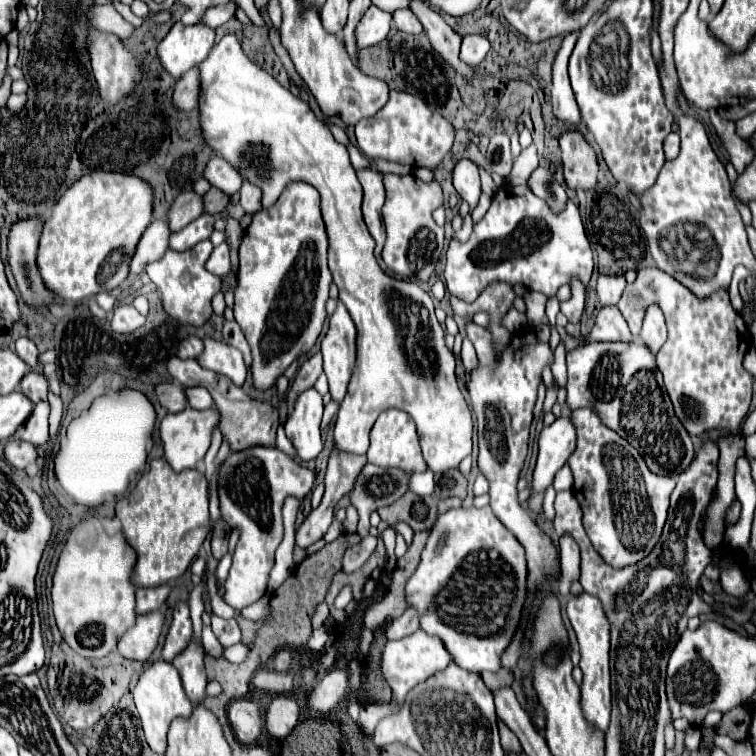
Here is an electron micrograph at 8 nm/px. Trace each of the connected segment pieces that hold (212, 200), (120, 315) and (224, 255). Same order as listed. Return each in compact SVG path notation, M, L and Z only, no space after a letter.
M209 189L205 195L203 195L203 209L205 209L205 213L209 213L209 215L219 215L219 213L223 213L225 211L225 207L227 207L227 203L229 203L229 197L225 195L225 193L221 193L219 189Z
M119 305L111 317L111 329L115 333L133 333L145 323L145 317L131 305Z
M221 243L219 247L213 249L211 257L207 259L207 271L217 275L217 277L225 277L231 271L231 261L229 261L229 247L225 243Z

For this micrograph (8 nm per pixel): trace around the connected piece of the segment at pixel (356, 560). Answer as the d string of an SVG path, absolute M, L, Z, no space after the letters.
M367 535L367 537L363 537L357 545L349 547L349 549L345 551L345 555L343 555L341 571L343 571L343 573L349 573L349 571L359 569L359 567L369 559L369 555L375 551L375 545L377 545L377 537Z

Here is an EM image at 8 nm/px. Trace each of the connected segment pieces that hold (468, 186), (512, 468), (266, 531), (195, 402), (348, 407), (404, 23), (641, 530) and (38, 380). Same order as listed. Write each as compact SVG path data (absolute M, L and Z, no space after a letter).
M469 159L459 161L453 169L453 185L457 193L469 203L469 217L471 217L471 211L475 209L479 195L481 195L481 181L479 181L477 165Z
M475 323L467 325L467 337L471 339L477 357L481 361L481 367L471 373L467 389L473 405L473 413L477 417L479 425L479 469L489 481L489 493L517 493L517 481L521 467L527 457L527 441L529 441L530 427L533 421L533 410L537 401L537 385L541 379L541 369L545 363L553 363L553 353L549 349L549 343L541 343L535 333L521 335L523 339L511 339L507 349L501 355L501 361L497 369L491 369L493 363L493 345L489 339L489 333L485 327L477 327Z
M253 445L249 449L229 453L217 469L217 493L223 521L231 529L241 529L229 579L225 581L225 601L233 609L243 609L265 595L269 571L275 561L275 549L283 539L281 507L287 495L309 493L313 487L313 471L301 467L277 447Z
M189 387L189 389L185 389L185 395L187 395L187 407L193 407L193 409L211 409L211 405L213 405L213 399L211 399L207 389Z
M225 35L209 53L209 57L197 67L199 69L199 125L203 141L213 149L215 155L229 161L245 181L257 185L263 193L263 207L277 201L281 191L293 181L305 181L313 185L321 195L321 215L329 237L329 269L333 281L339 287L339 299L347 307L353 323L357 325L357 365L353 367L347 395L341 403L335 421L335 445L349 453L367 453L369 431L387 407L399 407L411 415L417 425L423 459L431 471L443 473L455 469L467 455L471 455L471 411L459 391L455 379L455 357L443 341L443 329L435 317L433 301L429 293L413 283L401 279L401 283L389 277L377 263L373 249L375 241L369 235L363 215L361 199L363 189L357 181L355 169L349 161L345 145L337 143L331 131L317 121L305 101L285 89L275 77L255 65L241 49L235 35Z
M399 9L393 13L393 19L395 19L395 25L399 31L403 33L411 33L411 35L417 35L423 31L423 25L419 23L419 19L415 17L415 13L411 9Z
M593 409L571 411L571 423L577 431L577 445L567 465L571 467L575 477L573 493L583 509L583 527L587 531L587 537L593 543L595 551L609 551L611 555L615 555L615 567L637 563L639 559L651 553L651 549L657 545L657 539L661 537L661 529L669 509L669 495L673 491L675 479L669 475L651 473L641 453L633 449L613 429L605 427Z
M29 371L23 379L21 379L21 391L33 401L45 401L47 399L47 379L41 373Z

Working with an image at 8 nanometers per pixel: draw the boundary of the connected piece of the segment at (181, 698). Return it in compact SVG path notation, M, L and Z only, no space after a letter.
M153 661L151 665L147 665L133 689L133 697L135 697L135 705L139 711L139 719L145 731L145 739L149 743L149 747L163 755L165 753L165 745L167 745L167 729L173 721L173 717L189 717L193 711L193 703L185 697L183 685L181 685L181 677L175 669L173 663L169 661Z

